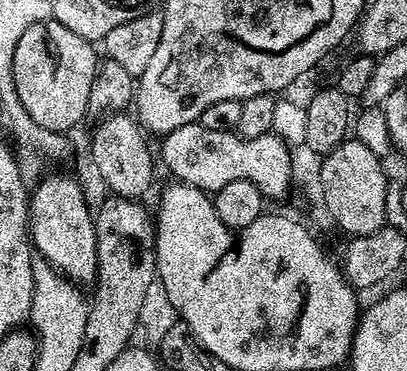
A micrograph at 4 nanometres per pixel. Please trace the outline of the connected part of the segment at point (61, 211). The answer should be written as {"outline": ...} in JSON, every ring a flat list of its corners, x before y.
{"outline":[[46,176,30,192,28,206,30,244,38,253,39,259,55,268,61,276,67,277,77,286,91,285,96,279,96,225,93,223,93,213,84,212,88,208,88,200,84,197,78,181,71,180,68,176]]}

